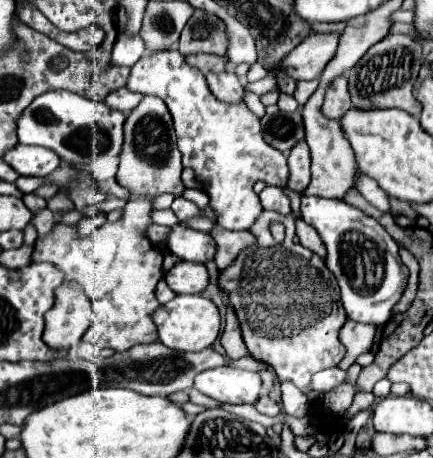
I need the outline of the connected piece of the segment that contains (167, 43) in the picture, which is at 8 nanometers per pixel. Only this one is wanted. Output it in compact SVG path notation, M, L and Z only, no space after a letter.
M150 1L140 33L146 49L176 49L178 37L192 13L194 7L188 1Z

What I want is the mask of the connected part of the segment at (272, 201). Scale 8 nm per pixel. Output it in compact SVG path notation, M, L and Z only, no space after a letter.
M274 185L264 187L264 191L260 193L260 199L262 199L264 209L272 209L272 211L278 211L282 215L288 215L292 211L290 199L284 195L284 191L280 187L274 187Z

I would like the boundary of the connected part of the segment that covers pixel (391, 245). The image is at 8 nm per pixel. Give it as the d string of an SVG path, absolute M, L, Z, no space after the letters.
M302 197L302 217L318 231L328 249L326 265L338 279L348 319L370 325L386 323L392 317L392 307L400 301L408 283L408 269L400 261L398 243L374 217L346 201Z

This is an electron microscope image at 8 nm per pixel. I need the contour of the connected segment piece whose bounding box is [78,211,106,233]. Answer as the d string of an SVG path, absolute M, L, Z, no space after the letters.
M102 211L102 213L98 213L96 217L82 219L82 221L78 223L78 229L80 229L80 233L94 233L94 231L98 229L98 225L102 225L104 221L106 221L106 213Z

